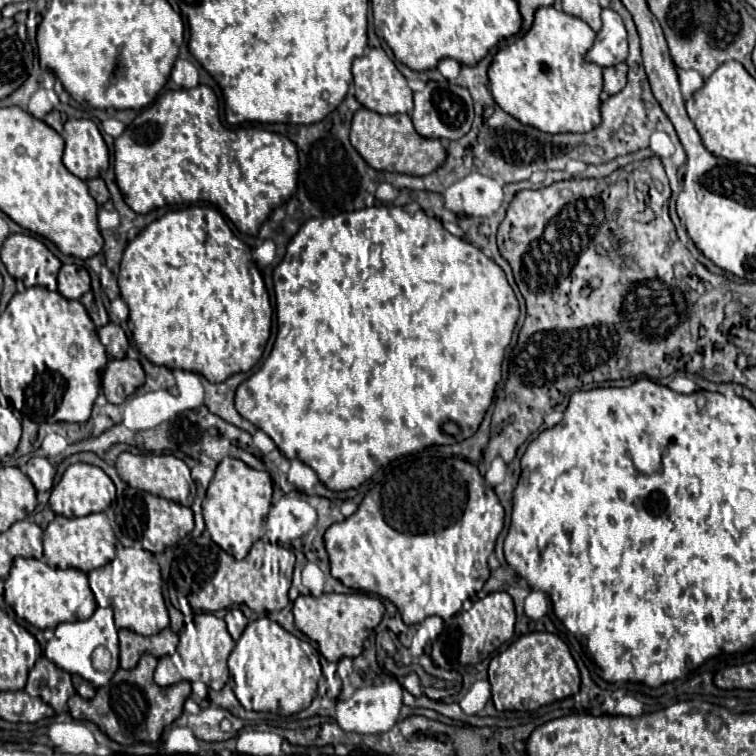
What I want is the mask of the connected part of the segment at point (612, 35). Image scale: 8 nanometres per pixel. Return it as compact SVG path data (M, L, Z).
M605 8L601 12L601 18L603 18L603 28L597 32L595 44L589 50L587 60L607 68L607 66L625 62L625 58L627 58L627 30L625 30L621 16L611 8Z

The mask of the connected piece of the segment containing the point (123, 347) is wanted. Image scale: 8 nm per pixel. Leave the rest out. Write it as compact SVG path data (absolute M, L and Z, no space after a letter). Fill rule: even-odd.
M109 322L107 326L99 328L99 340L101 340L101 344L105 346L105 350L111 358L117 358L117 360L125 358L129 342L127 342L127 336L125 336L121 326Z

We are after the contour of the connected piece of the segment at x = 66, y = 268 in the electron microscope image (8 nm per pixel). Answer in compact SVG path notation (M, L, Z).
M63 264L59 272L59 292L69 300L79 300L91 290L91 278L87 268L77 264Z

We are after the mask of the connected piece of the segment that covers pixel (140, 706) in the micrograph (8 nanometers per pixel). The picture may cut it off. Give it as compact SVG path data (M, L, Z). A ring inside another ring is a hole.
M145 654L133 670L119 668L115 676L111 678L111 682L97 690L95 698L83 700L79 694L71 696L67 702L71 716L75 720L89 720L97 724L99 730L117 744L123 744L123 746L129 746L135 742L155 744L161 738L163 728L173 724L181 716L183 704L187 696L191 694L191 682L179 682L167 688L157 686L153 682L155 666L157 666L157 658L151 654Z

